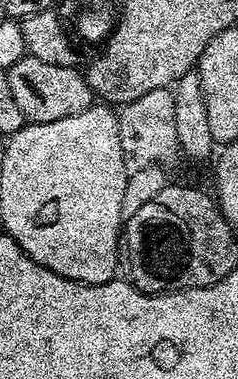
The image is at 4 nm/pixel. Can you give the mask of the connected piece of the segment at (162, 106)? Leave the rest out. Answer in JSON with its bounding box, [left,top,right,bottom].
[117,89,181,174]

